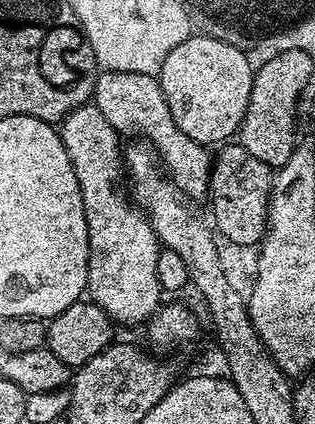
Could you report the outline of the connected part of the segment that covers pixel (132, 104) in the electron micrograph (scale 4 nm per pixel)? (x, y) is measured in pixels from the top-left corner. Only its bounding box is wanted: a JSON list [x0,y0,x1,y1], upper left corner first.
[92,71,211,202]

